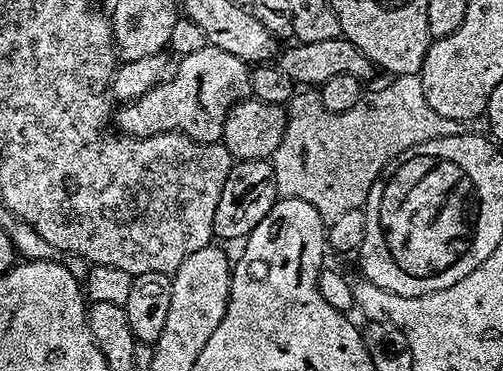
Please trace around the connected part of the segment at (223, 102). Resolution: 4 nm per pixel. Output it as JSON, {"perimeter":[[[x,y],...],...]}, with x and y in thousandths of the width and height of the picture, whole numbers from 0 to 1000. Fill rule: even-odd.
{"perimeter":[[[408,124],[404,132],[396,132],[396,143],[372,143],[358,151],[356,167],[350,173],[348,197],[332,218],[324,218],[316,229],[308,229],[308,240],[300,240],[284,251],[274,267],[260,267],[239,280],[241,288],[231,291],[229,299],[229,342],[243,367],[262,369],[268,375],[298,375],[304,364],[322,364],[334,353],[350,353],[354,364],[368,364],[376,375],[386,375],[392,385],[435,385],[441,383],[439,361],[443,358],[443,337],[451,326],[455,313],[455,296],[463,291],[465,278],[477,278],[481,267],[489,264],[497,253],[495,240],[495,194],[499,189],[497,173],[485,170],[475,154],[465,154],[461,143],[443,143],[443,132],[433,127]]]}

